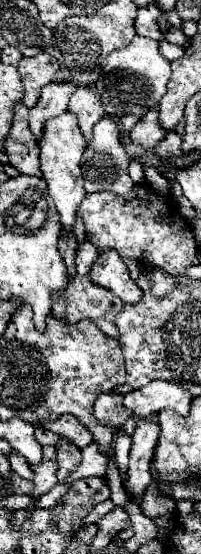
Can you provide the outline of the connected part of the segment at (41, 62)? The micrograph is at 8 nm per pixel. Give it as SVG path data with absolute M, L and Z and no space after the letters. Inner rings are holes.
M40 52L32 58L22 58L18 64L18 72L24 86L24 104L28 108L34 108L40 98L40 88L52 80L58 80L64 68L54 56Z

